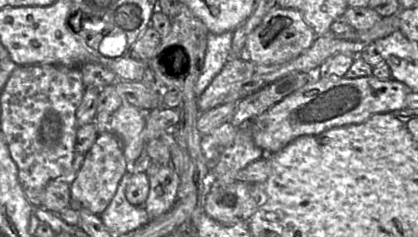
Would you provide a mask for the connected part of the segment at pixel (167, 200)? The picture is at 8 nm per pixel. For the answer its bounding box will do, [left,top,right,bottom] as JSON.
[143,164,180,219]

